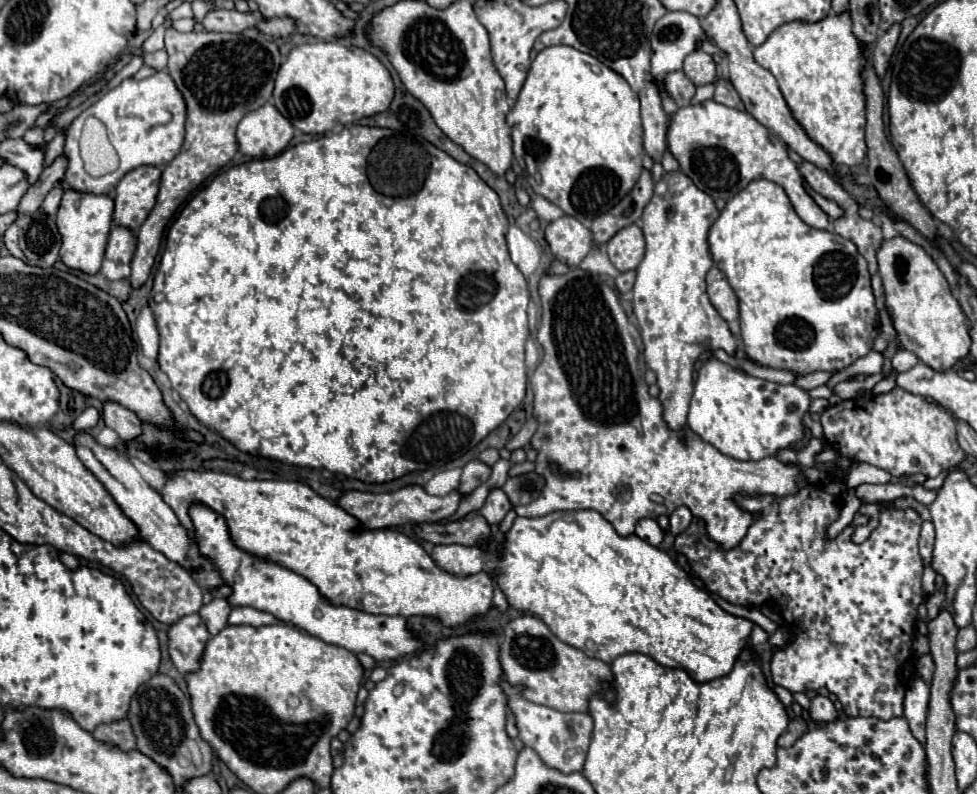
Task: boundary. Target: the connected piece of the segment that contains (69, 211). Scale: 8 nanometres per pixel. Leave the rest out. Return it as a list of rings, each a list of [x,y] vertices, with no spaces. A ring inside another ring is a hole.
[[[65,189],[61,197],[61,205],[57,211],[57,227],[61,229],[63,245],[61,245],[61,261],[71,267],[85,271],[89,275],[97,273],[105,255],[105,245],[109,237],[109,229],[113,223],[113,199],[107,195],[81,193],[75,189]]]

